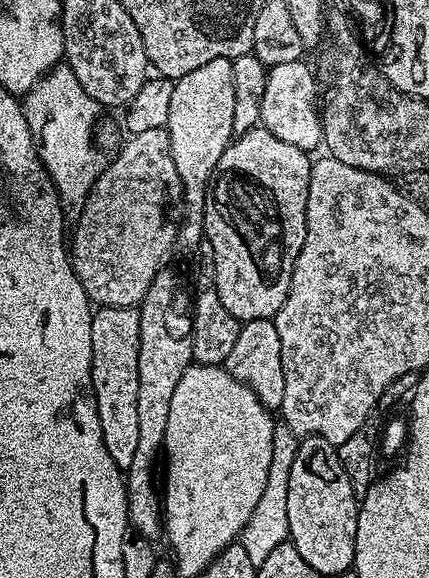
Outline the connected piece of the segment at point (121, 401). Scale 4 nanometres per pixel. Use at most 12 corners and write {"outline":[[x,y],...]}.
{"outline":[[97,307],[91,381],[103,445],[139,446],[137,307]]}

